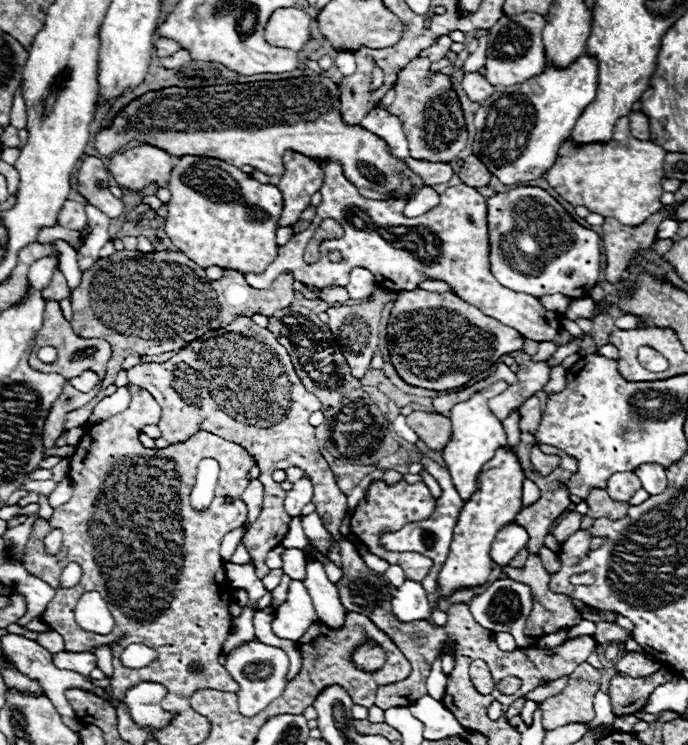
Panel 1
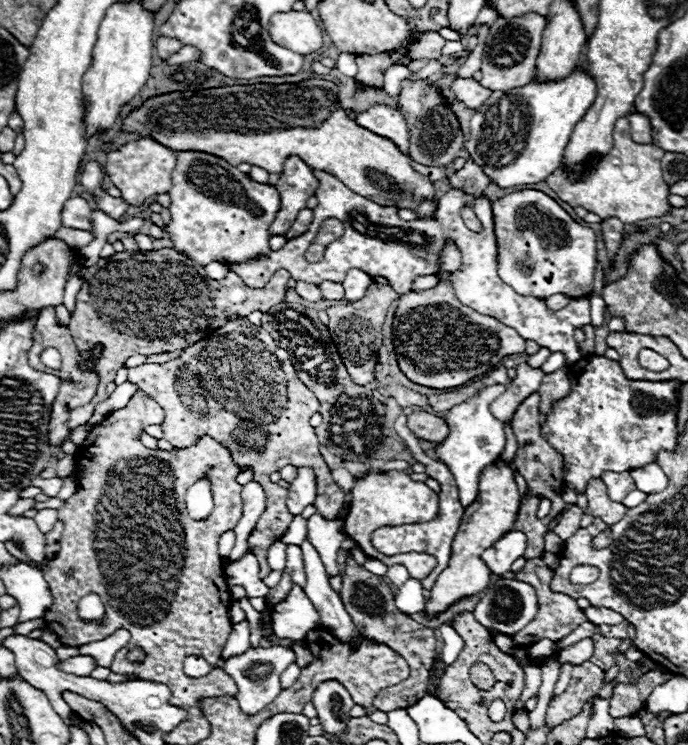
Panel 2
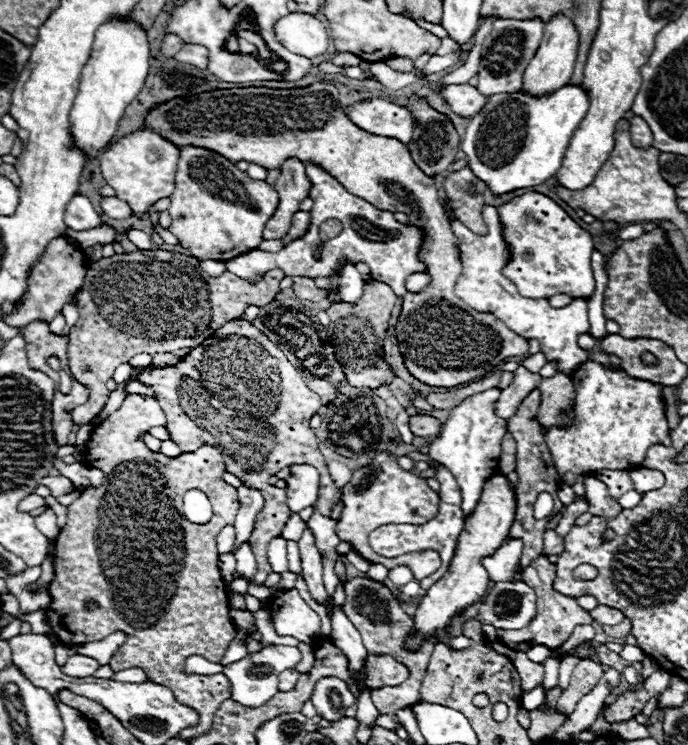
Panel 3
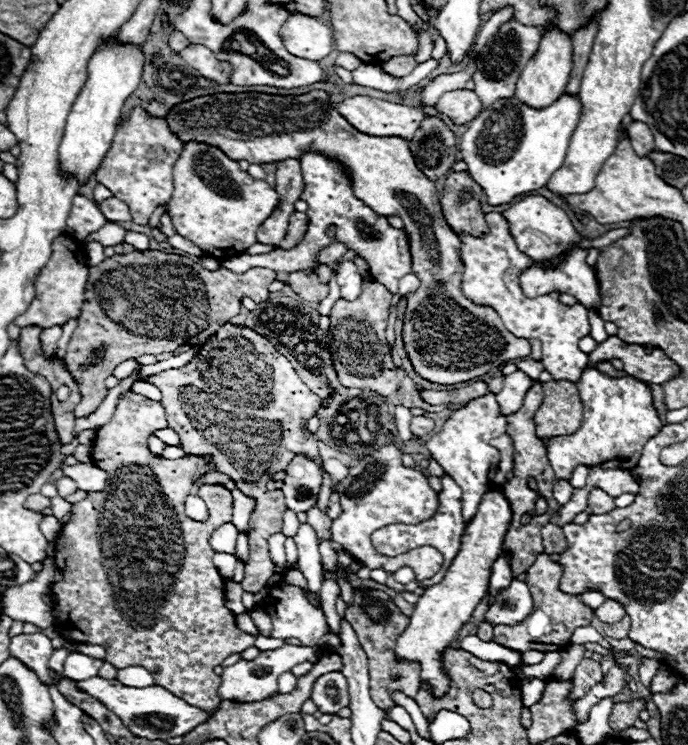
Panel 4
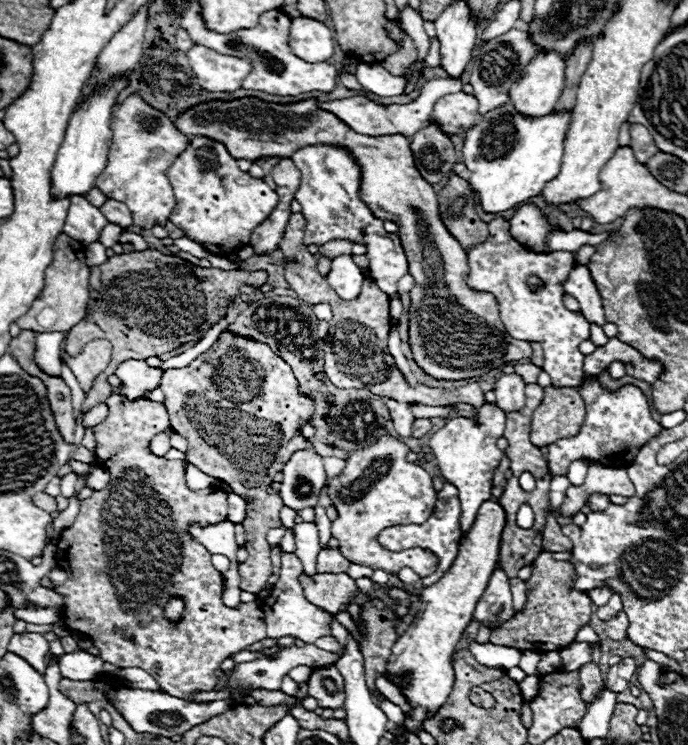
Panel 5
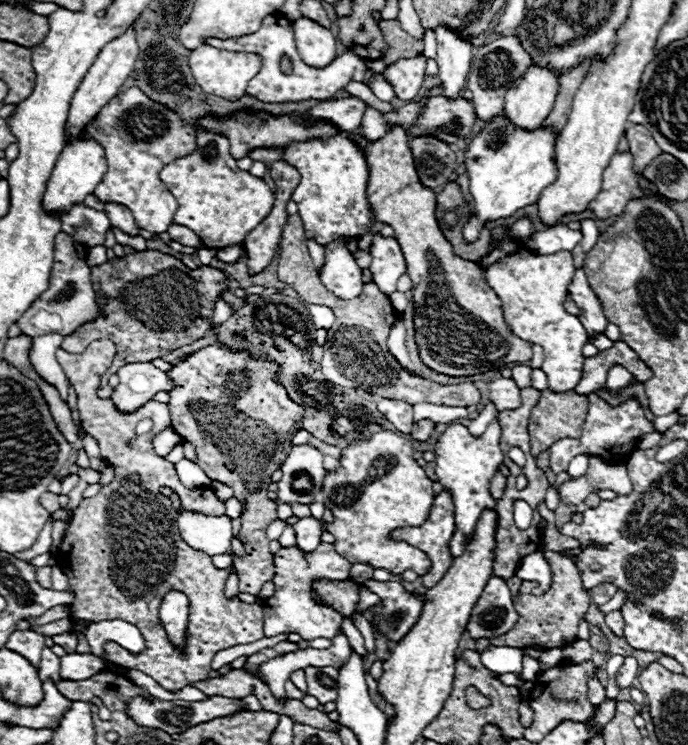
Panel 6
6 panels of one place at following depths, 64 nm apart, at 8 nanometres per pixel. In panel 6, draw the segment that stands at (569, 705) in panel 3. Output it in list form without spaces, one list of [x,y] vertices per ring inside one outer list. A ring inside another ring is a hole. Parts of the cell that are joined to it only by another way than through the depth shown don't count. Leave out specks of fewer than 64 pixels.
[[[594,678],[594,680],[588,682],[588,696],[590,696],[592,704],[600,704],[604,700],[604,696],[606,696],[604,694],[604,686],[600,684],[598,678]]]

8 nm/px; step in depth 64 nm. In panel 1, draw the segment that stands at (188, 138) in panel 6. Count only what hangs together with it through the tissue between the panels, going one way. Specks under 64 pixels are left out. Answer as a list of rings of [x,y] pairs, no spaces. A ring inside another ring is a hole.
[[[140,144],[126,152],[112,154],[108,172],[124,190],[142,192],[146,186],[152,184],[156,188],[166,188],[176,162],[178,158],[166,154],[164,150]]]

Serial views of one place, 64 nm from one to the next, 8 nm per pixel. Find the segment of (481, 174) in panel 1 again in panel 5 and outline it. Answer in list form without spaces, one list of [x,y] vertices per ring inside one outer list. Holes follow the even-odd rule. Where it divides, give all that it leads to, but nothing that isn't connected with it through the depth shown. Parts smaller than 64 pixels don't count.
[[[452,176],[438,194],[444,226],[458,238],[464,252],[488,238],[488,224],[476,214],[476,192],[460,176]]]

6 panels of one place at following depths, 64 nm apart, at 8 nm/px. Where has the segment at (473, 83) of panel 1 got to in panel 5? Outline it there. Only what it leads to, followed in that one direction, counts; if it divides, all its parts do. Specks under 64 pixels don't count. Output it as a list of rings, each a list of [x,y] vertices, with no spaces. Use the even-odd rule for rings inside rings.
[[[464,92],[442,96],[434,104],[434,110],[428,122],[438,124],[438,128],[450,134],[450,138],[454,134],[462,134],[470,130],[470,126],[480,122],[478,100],[472,94],[464,94]]]

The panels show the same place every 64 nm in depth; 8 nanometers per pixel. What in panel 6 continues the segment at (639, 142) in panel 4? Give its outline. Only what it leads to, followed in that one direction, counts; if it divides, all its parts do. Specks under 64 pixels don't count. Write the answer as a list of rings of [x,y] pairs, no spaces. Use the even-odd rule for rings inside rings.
[[[628,124],[626,128],[626,140],[630,146],[630,154],[634,156],[634,170],[636,174],[642,174],[642,170],[658,156],[662,150],[652,140],[650,132],[640,124]]]

